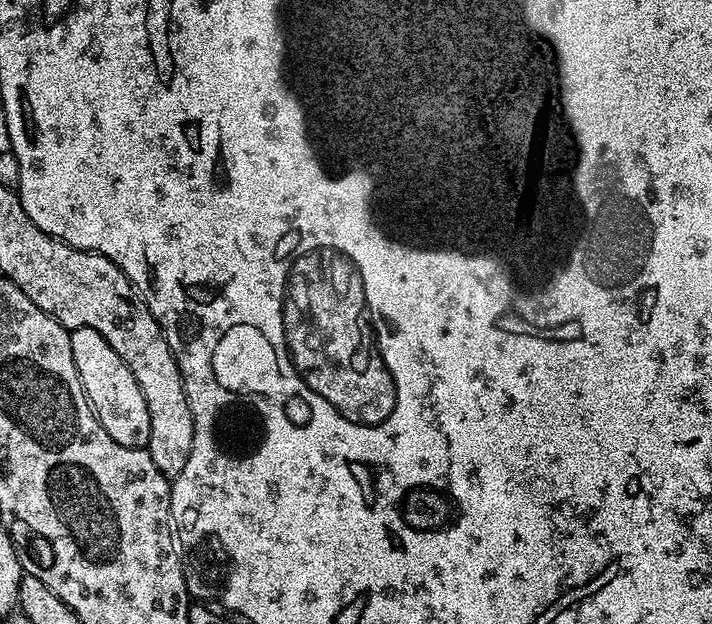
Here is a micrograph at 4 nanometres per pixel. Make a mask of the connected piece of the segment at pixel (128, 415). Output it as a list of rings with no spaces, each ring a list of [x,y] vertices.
[[[78,327],[71,329],[69,336],[80,381],[101,426],[119,445],[131,448],[147,447],[150,436],[149,410],[129,367],[96,330]]]

